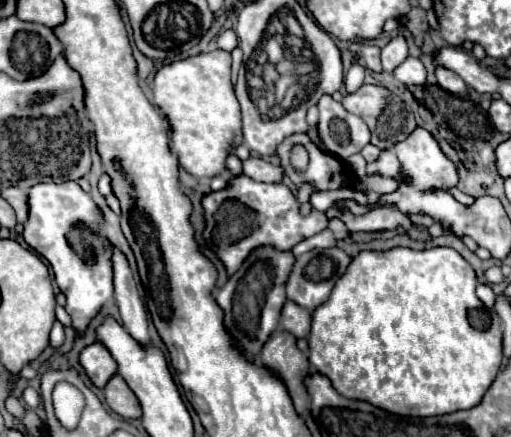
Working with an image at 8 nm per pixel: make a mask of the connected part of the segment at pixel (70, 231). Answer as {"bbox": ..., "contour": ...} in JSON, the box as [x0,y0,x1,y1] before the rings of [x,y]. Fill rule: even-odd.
{"bbox":[23,181,113,335],"contour":[[[65,181],[65,183],[39,183],[35,187],[31,187],[29,191],[29,219],[25,223],[25,229],[23,229],[23,239],[29,247],[33,247],[39,255],[43,255],[51,267],[53,267],[53,273],[55,273],[55,281],[57,281],[57,287],[65,293],[67,297],[67,305],[65,305],[65,311],[71,315],[73,319],[73,329],[77,335],[85,335],[89,323],[97,317],[97,313],[103,309],[103,305],[107,301],[113,299],[113,267],[111,267],[111,251],[113,251],[113,245],[111,241],[101,233],[101,225],[103,225],[103,213],[101,209],[95,205],[95,201],[91,199],[89,193],[85,193],[75,181]],[[93,233],[95,233],[95,249],[97,249],[97,255],[95,255],[95,263],[93,263],[93,247],[91,247],[91,239],[93,239]]]}

